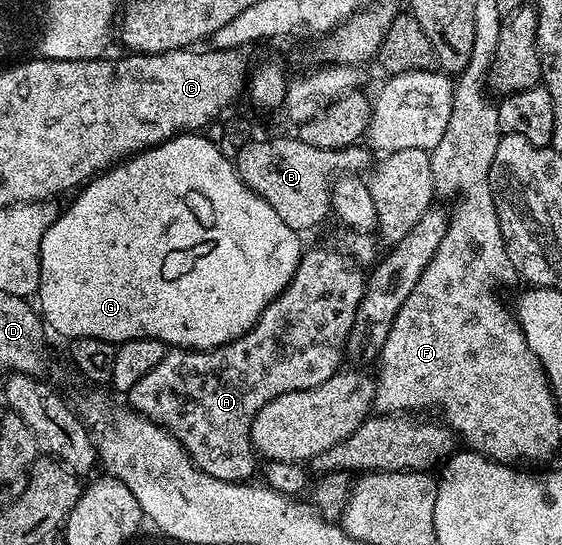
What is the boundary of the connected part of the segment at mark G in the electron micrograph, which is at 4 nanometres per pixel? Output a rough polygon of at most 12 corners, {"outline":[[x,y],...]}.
{"outline":[[201,132],[47,228],[62,339],[213,350],[302,235]]}

